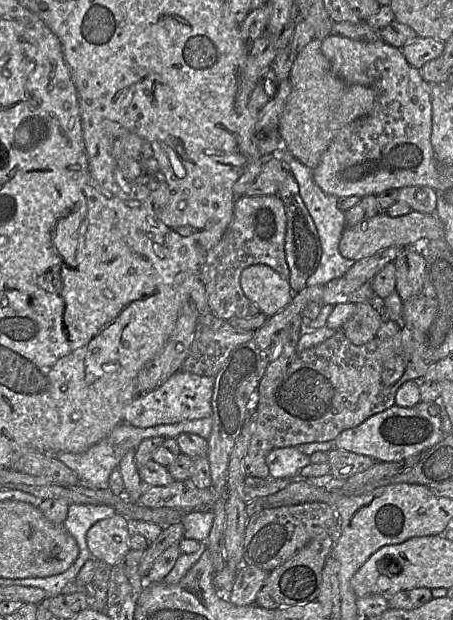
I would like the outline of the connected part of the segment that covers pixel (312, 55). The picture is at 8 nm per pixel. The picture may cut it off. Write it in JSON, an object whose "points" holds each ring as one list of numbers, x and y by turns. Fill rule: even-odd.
{"points":[[314,38,296,55,289,76,291,92,279,120,282,146,293,157,312,170,320,163,323,153,335,135,346,125,366,116,372,110,375,101,373,89,347,84,336,76,329,61,321,51,321,44,322,40]]}

